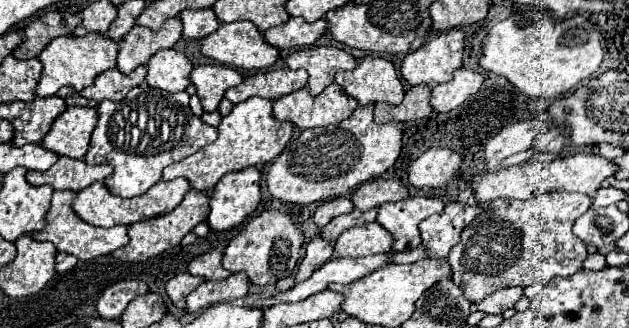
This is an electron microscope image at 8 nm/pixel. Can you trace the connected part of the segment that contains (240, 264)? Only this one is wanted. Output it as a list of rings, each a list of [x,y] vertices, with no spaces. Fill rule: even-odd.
[[[266,210],[260,216],[252,218],[246,224],[246,228],[230,240],[222,262],[224,268],[230,272],[246,272],[252,284],[276,284],[278,280],[292,276],[300,258],[302,244],[304,244],[304,236],[292,224],[288,214]]]

